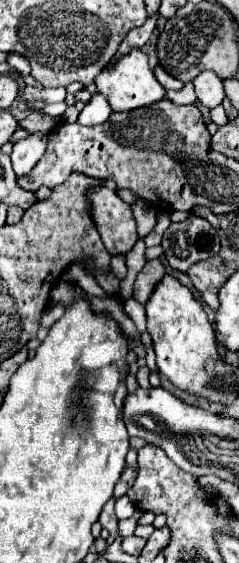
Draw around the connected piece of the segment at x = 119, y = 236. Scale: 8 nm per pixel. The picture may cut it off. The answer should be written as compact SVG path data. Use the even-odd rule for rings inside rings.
M100 186L88 192L90 212L110 256L126 254L138 240L132 208L116 196L116 190Z

